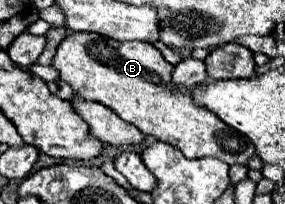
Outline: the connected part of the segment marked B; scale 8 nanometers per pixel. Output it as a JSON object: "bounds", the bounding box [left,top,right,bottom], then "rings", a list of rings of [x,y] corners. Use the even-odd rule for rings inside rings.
{"bounds":[52,32,256,164],"rings":[[[70,32],[58,46],[56,56],[52,60],[52,66],[60,72],[60,78],[68,82],[74,92],[84,100],[94,100],[104,106],[110,106],[122,120],[134,124],[140,132],[154,136],[158,140],[164,140],[166,144],[172,144],[178,148],[186,158],[204,158],[212,156],[218,160],[224,160],[226,164],[246,164],[256,152],[254,146],[244,134],[232,130],[228,124],[224,124],[216,114],[204,110],[202,106],[196,106],[192,102],[192,90],[184,86],[172,86],[172,70],[174,66],[168,64],[160,50],[156,50],[152,44],[144,42],[118,42],[112,38],[104,38],[100,34],[90,32]]]}

